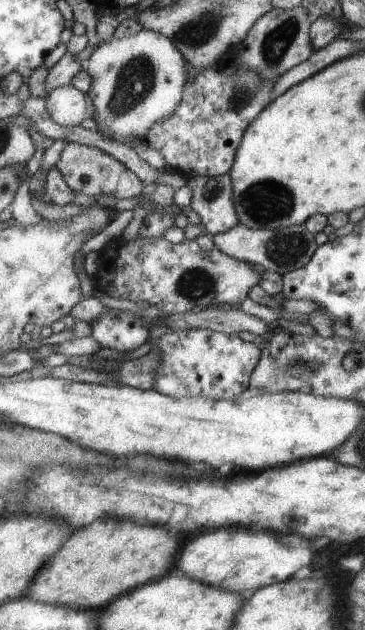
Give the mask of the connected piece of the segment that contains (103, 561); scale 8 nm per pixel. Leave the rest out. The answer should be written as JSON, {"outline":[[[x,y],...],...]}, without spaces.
{"outline":[[[112,518],[110,522],[96,520],[92,526],[80,528],[78,534],[72,534],[55,556],[46,561],[25,595],[33,601],[53,605],[102,610],[126,590],[164,576],[172,564],[174,536],[166,528],[120,518]]]}

